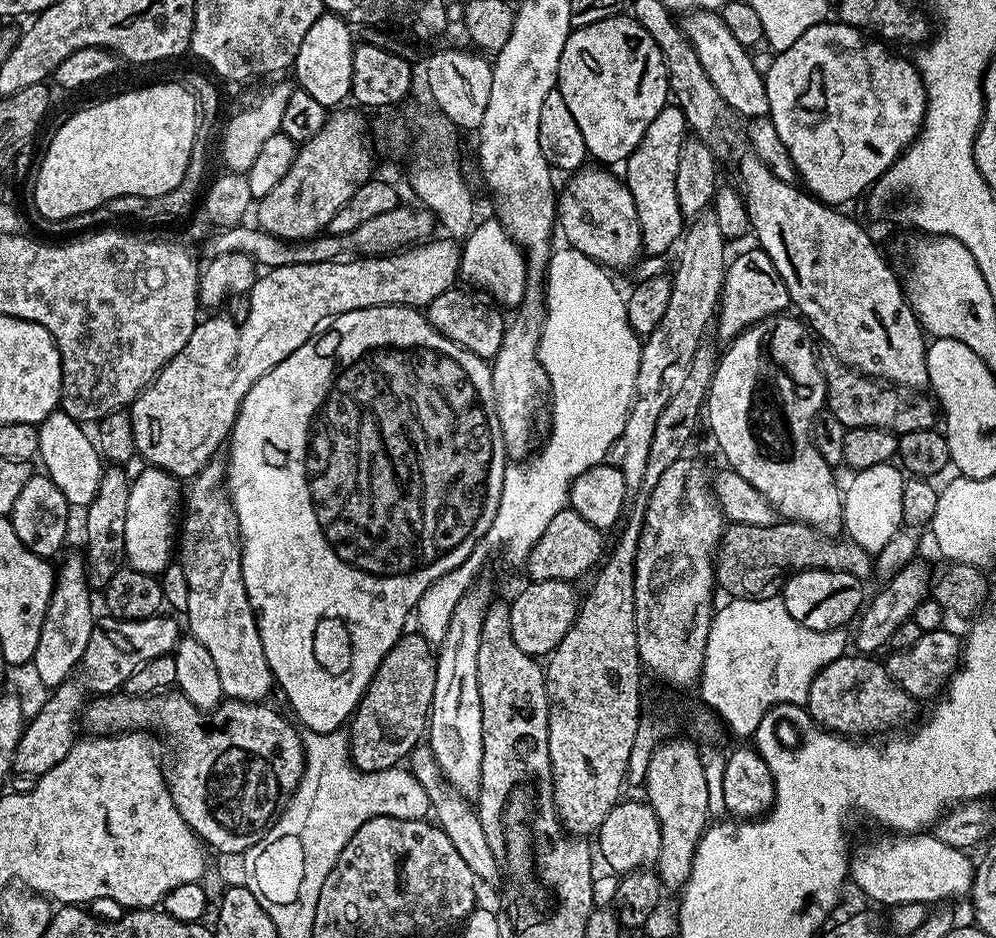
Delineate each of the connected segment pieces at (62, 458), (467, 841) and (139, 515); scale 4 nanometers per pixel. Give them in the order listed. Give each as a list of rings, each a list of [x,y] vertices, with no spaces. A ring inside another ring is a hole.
[[[63,410],[52,412],[38,425],[38,460],[44,463],[43,471],[62,490],[69,505],[84,510],[98,494],[99,482],[103,476],[102,457],[93,437],[83,432],[82,424],[70,418]]]
[[[417,746],[412,749],[410,771],[413,776],[418,778],[418,782],[422,782],[422,790],[426,790],[430,812],[435,823],[439,824],[440,829],[446,834],[446,838],[450,838],[450,842],[454,842],[454,850],[458,850],[458,854],[462,854],[466,866],[470,866],[477,881],[499,881],[502,873],[500,867],[494,862],[494,853],[490,851],[490,842],[486,842],[486,838],[482,836],[480,816],[470,803],[469,797],[460,793],[442,774],[442,770],[438,766],[438,758],[434,758],[431,748]]]
[[[147,465],[131,481],[126,515],[125,561],[140,573],[158,576],[173,561],[178,517],[182,508],[179,479],[169,472]]]

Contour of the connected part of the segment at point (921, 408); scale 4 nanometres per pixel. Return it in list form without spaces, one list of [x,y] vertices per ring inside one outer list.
[[[828,356],[821,361],[821,375],[824,379],[827,411],[834,414],[838,422],[842,422],[844,428],[886,428],[897,434],[920,429],[931,429],[938,420],[938,408],[931,399],[920,396],[915,400],[915,395],[901,390],[896,386],[889,386],[879,379],[865,376],[863,372],[852,369],[847,364],[841,363],[833,356]]]

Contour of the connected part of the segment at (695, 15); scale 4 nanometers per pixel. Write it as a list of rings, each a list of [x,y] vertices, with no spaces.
[[[697,8],[683,17],[682,27],[694,50],[698,50],[698,62],[702,62],[706,78],[714,82],[714,90],[722,94],[733,113],[737,117],[744,116],[743,118],[769,115],[764,76],[754,70],[753,53],[730,34],[721,13],[710,8]]]

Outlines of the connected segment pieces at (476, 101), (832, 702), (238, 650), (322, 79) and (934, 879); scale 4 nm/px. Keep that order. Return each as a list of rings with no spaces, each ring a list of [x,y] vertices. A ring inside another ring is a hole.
[[[448,48],[445,52],[436,52],[428,60],[428,69],[424,76],[428,79],[428,92],[434,103],[440,107],[439,115],[457,129],[479,129],[486,106],[490,102],[490,86],[492,85],[492,64],[483,55],[475,51],[459,52],[456,48]]]
[[[845,654],[815,676],[808,695],[808,704],[812,706],[816,704],[815,719],[825,729],[839,735],[860,738],[865,734],[876,734],[872,732],[880,732],[883,728],[892,728],[899,720],[906,719],[914,700],[906,690],[902,690],[902,686],[898,686],[898,682],[894,682],[894,678],[890,678],[890,674],[879,659],[876,661],[876,658],[868,654]]]
[[[212,459],[208,465],[191,481],[192,493],[187,493],[186,507],[182,512],[182,531],[178,536],[178,562],[182,570],[186,570],[186,582],[190,586],[190,602],[186,619],[187,631],[202,643],[210,652],[218,668],[222,690],[229,700],[260,702],[264,695],[274,686],[272,671],[266,662],[266,654],[262,650],[260,631],[256,625],[256,614],[246,594],[246,586],[242,578],[242,558],[240,557],[240,527],[236,511],[232,505],[232,497],[226,487],[226,468],[219,459]]]
[[[325,14],[310,26],[306,38],[302,38],[302,46],[296,55],[294,73],[296,72],[295,83],[306,94],[313,96],[322,106],[332,110],[345,99],[349,99],[352,91],[352,40],[353,29],[347,20],[335,14]]]
[[[880,834],[877,840],[855,845],[850,856],[850,880],[857,884],[873,905],[952,902],[972,891],[974,860],[963,848],[942,842],[934,834]]]

